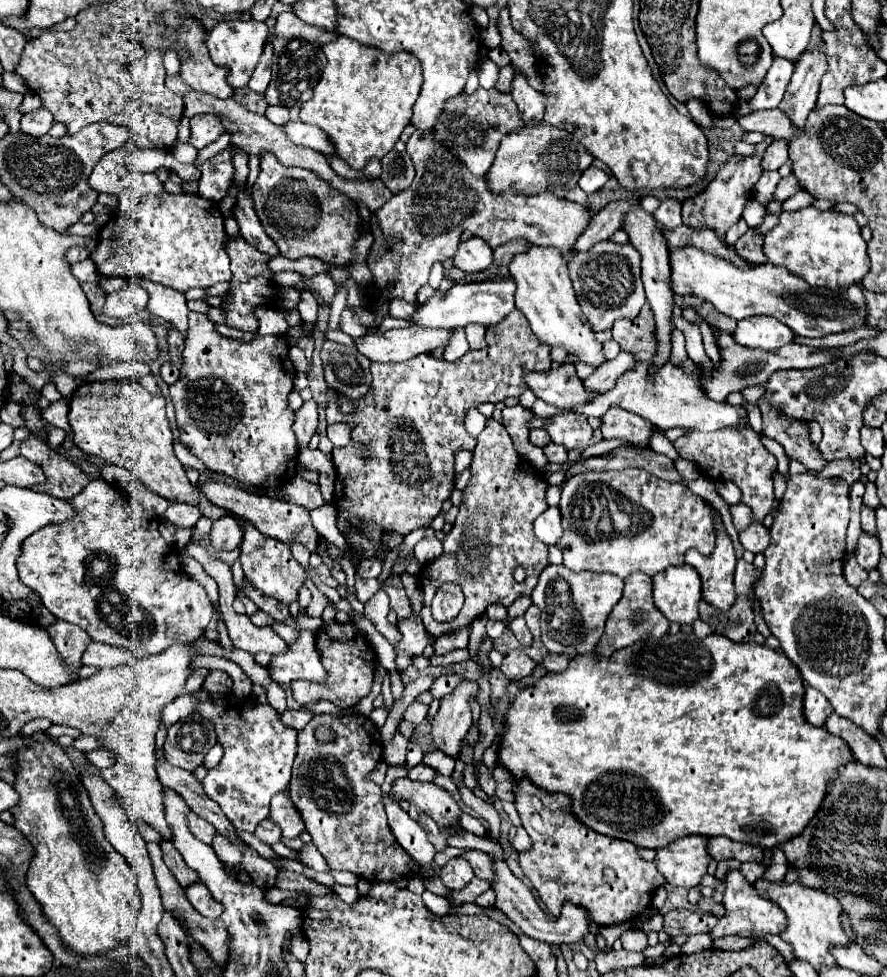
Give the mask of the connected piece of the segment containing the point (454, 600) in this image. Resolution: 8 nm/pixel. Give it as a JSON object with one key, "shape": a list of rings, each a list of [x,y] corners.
{"shape":[[[444,583],[438,589],[436,599],[432,599],[432,617],[436,621],[450,621],[460,613],[462,603],[464,603],[464,595],[460,587],[456,583]]]}

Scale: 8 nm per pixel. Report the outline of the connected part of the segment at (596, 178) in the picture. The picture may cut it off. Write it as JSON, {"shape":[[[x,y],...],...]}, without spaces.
{"shape":[[[592,165],[592,167],[588,167],[588,169],[582,173],[578,185],[580,185],[588,195],[592,195],[592,193],[596,193],[598,189],[602,189],[606,181],[608,181],[608,175],[606,175],[602,169],[598,169],[598,167]]]}

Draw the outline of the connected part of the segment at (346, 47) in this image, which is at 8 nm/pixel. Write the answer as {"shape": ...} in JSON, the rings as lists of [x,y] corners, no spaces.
{"shape":[[[340,35],[338,41],[334,43],[326,43],[324,53],[326,53],[328,65],[324,69],[320,83],[314,87],[312,99],[302,103],[300,119],[308,125],[320,127],[328,135],[330,143],[334,145],[336,155],[344,159],[352,169],[362,171],[370,159],[374,157],[382,159],[388,151],[392,151],[402,131],[410,125],[412,107],[418,99],[420,83],[422,83],[420,61],[408,53],[384,55],[384,51],[364,47],[352,39],[344,39],[344,35]]]}

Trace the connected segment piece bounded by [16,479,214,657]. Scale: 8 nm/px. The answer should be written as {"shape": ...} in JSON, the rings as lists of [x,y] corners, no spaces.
{"shape":[[[96,479],[92,481],[80,495],[72,497],[68,501],[74,509],[76,509],[76,517],[70,519],[70,521],[64,521],[60,525],[47,525],[42,527],[40,531],[32,533],[26,541],[24,541],[24,547],[22,547],[22,555],[18,557],[16,561],[16,567],[18,567],[18,575],[22,579],[24,585],[28,585],[30,589],[36,591],[36,595],[42,599],[42,605],[46,605],[46,609],[56,617],[56,619],[62,619],[62,621],[68,621],[72,625],[78,625],[82,627],[94,641],[98,643],[106,643],[106,645],[114,645],[114,647],[124,647],[128,649],[134,657],[150,657],[150,655],[156,655],[160,651],[164,651],[166,647],[170,647],[172,643],[178,643],[178,641],[196,641],[202,637],[202,631],[208,627],[210,619],[214,617],[214,605],[210,603],[206,591],[186,573],[182,573],[182,565],[180,565],[180,559],[178,559],[178,553],[160,537],[160,531],[158,531],[158,519],[156,517],[150,517],[142,505],[134,499],[124,499],[124,495],[120,495],[120,491],[106,483],[104,479]]]}

